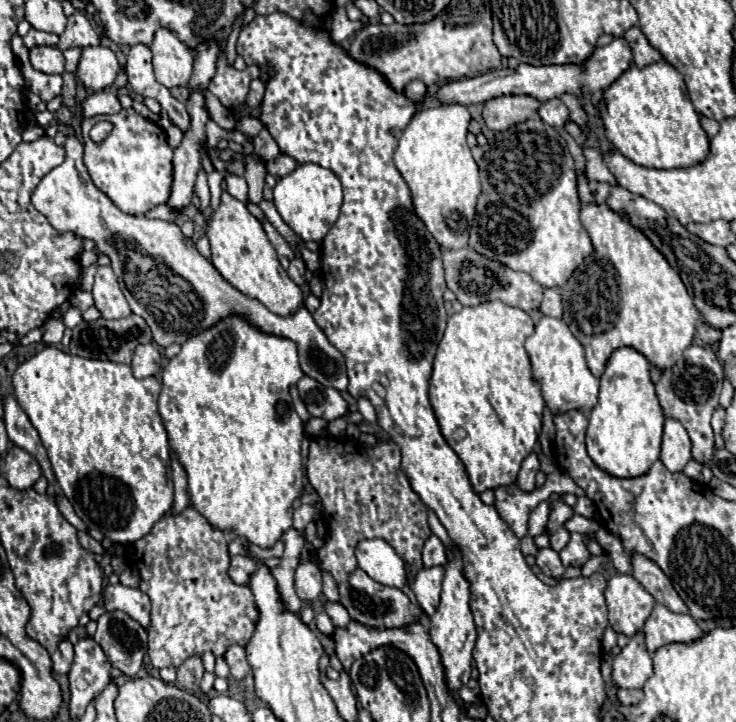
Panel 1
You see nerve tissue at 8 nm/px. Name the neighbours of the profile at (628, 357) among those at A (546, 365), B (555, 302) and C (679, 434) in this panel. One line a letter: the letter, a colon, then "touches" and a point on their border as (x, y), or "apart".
A: touches (597, 397)
B: apart
C: touches (661, 438)

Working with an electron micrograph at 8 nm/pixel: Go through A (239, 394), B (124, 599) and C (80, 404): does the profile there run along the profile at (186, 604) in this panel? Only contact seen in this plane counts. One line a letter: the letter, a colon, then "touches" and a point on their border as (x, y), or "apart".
A: touches (207, 520)
B: touches (148, 602)
C: touches (150, 529)

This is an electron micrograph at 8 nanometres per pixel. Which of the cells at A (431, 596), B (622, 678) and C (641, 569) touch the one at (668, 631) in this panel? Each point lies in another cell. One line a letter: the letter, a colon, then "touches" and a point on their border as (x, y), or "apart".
A: apart
B: touches (645, 643)
C: touches (671, 611)

